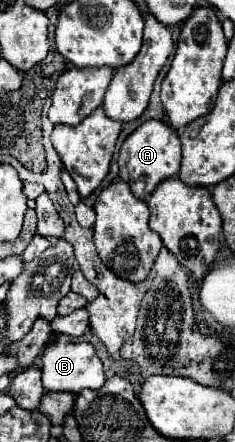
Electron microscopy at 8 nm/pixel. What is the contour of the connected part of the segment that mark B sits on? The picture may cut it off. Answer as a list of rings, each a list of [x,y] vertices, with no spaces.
[[[54,334],[52,340],[48,342],[48,348],[42,356],[42,382],[46,392],[82,392],[86,388],[98,390],[104,386],[106,376],[104,376],[104,366],[100,358],[96,356],[96,350],[90,342],[70,342],[68,336],[64,334]]]

